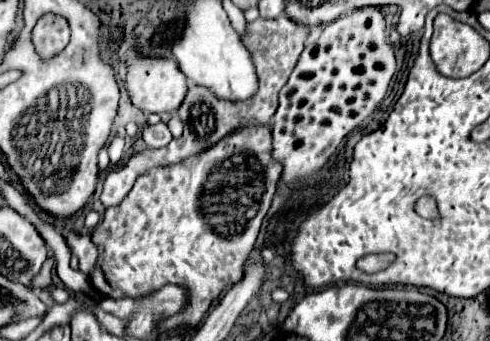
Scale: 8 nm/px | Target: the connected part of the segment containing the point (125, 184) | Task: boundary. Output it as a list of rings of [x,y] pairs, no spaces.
[[[280,16],[276,20],[266,20],[266,18],[256,18],[254,22],[246,24],[246,32],[242,36],[242,44],[250,52],[250,58],[256,66],[258,74],[258,92],[248,98],[248,102],[224,102],[224,98],[216,98],[216,94],[210,94],[206,86],[188,86],[188,94],[184,96],[184,102],[180,104],[178,116],[184,124],[184,134],[176,140],[172,140],[168,146],[162,150],[142,150],[138,156],[132,156],[126,164],[116,166],[108,172],[104,180],[104,188],[100,194],[100,202],[104,208],[116,206],[132,188],[136,176],[144,174],[152,166],[160,164],[176,164],[192,154],[198,154],[206,150],[208,146],[216,144],[220,138],[224,138],[230,130],[236,126],[244,124],[268,124],[272,114],[278,108],[278,94],[284,88],[284,82],[288,82],[288,74],[292,74],[302,50],[304,50],[304,40],[308,38],[308,28],[298,26],[296,22],[288,20],[286,16]]]

